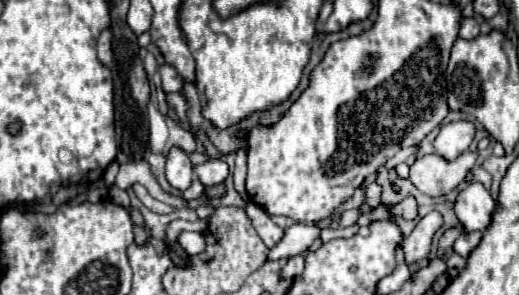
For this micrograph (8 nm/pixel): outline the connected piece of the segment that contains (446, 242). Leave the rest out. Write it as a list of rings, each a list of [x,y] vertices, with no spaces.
[[[455,226],[455,228],[447,230],[447,232],[441,236],[441,240],[439,240],[439,248],[441,248],[441,250],[437,252],[437,256],[443,256],[443,250],[451,248],[453,242],[455,242],[455,238],[461,236],[461,234],[463,234],[463,228],[461,228],[461,226]]]

